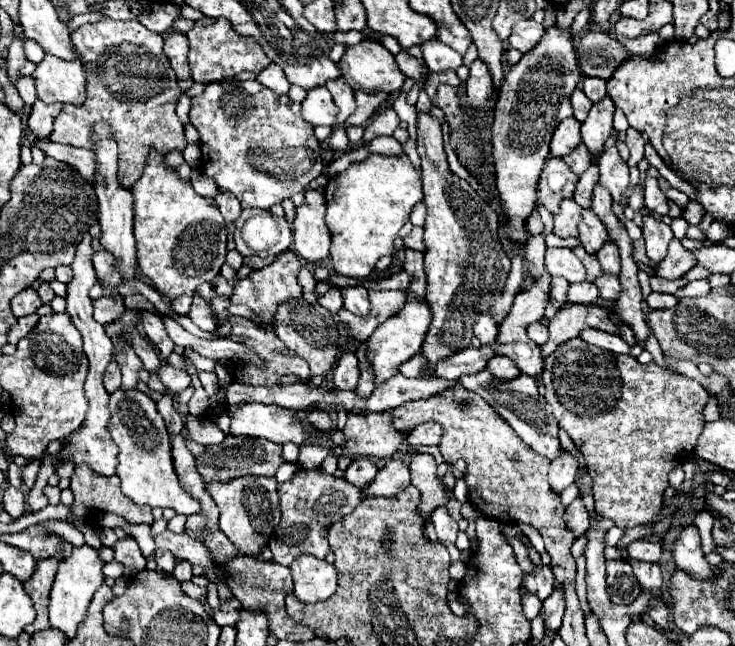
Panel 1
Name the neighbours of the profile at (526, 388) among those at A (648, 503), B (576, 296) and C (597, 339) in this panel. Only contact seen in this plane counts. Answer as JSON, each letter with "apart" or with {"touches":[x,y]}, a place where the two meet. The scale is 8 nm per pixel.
{"A":{"touches":[552,412]},"B":"apart","C":"apart"}

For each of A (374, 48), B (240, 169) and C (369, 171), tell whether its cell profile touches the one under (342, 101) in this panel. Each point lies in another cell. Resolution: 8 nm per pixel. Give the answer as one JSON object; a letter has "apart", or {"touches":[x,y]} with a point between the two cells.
{"A":{"touches":[347,83]},"B":"apart","C":"apart"}

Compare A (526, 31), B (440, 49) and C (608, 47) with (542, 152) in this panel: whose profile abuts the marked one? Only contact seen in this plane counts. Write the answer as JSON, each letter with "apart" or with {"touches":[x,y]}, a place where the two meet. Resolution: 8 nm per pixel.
{"A":{"touches":[536,44]},"B":"apart","C":{"touches":[577,59]}}

